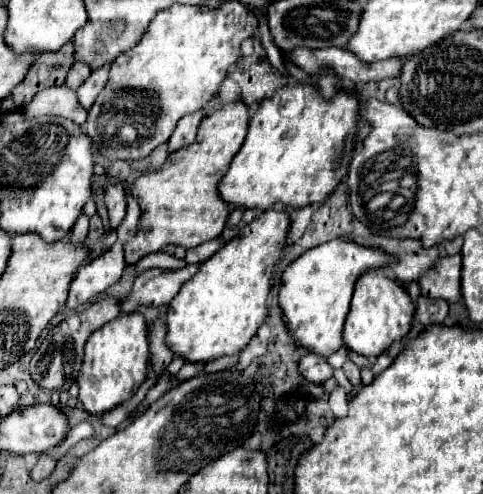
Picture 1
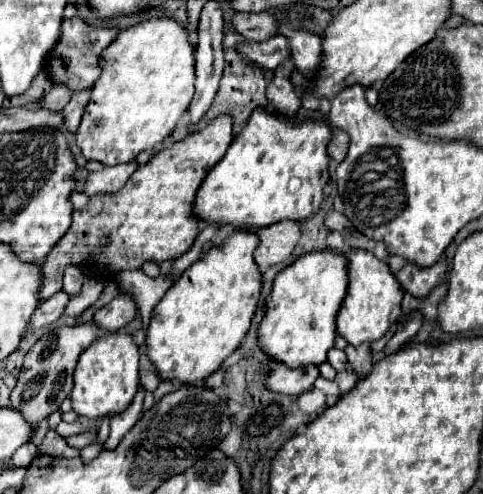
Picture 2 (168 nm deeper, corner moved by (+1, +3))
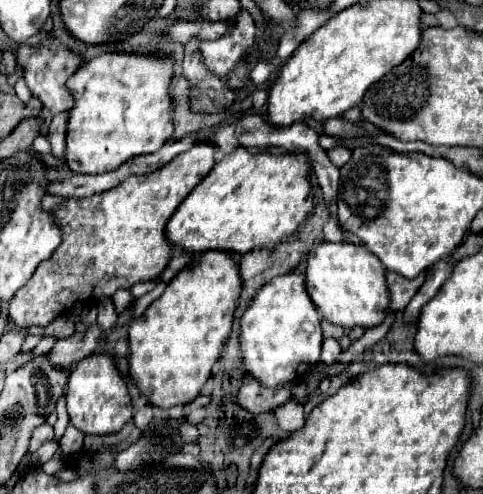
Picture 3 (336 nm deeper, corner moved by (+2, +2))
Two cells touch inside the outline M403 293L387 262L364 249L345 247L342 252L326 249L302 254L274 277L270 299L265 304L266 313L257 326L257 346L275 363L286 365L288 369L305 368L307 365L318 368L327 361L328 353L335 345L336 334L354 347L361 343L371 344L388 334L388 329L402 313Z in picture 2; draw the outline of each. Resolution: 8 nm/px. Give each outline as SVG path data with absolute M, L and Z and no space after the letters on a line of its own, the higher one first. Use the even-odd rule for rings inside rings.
M345 247L342 249L342 255L348 263L348 282L345 297L336 313L337 334L354 347L361 343L371 344L388 334L388 329L402 313L401 300L404 291L387 262L378 259L373 253Z
M326 249L323 251L302 254L302 256L298 257L294 263L291 263L288 267L284 267L282 271L276 274L274 282L272 283L272 290L270 290L270 299L268 299L265 304L266 313L263 314L262 319L259 322L259 326L257 326L256 334L257 346L261 348L263 352L266 353L266 355L275 363L286 365L286 368L288 369L297 369L305 368L307 365L314 365L318 368L324 361L327 361L328 353L335 345L335 337L337 334L335 325L336 313L340 308L341 302L343 302L343 297L345 297L345 292L347 291L347 265L347 259L342 255L342 252L335 252Z

